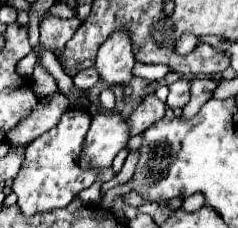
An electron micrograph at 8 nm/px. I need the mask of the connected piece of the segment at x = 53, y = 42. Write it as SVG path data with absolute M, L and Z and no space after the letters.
M49 16L41 22L41 44L51 52L57 52L59 48L63 50L65 42L75 34L75 30L79 26L81 26L79 18L63 20L63 18L51 18Z

